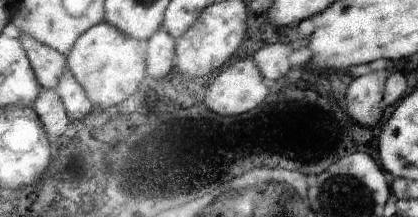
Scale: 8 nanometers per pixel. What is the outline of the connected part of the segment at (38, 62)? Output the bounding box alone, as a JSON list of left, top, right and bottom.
[18,33,68,91]

